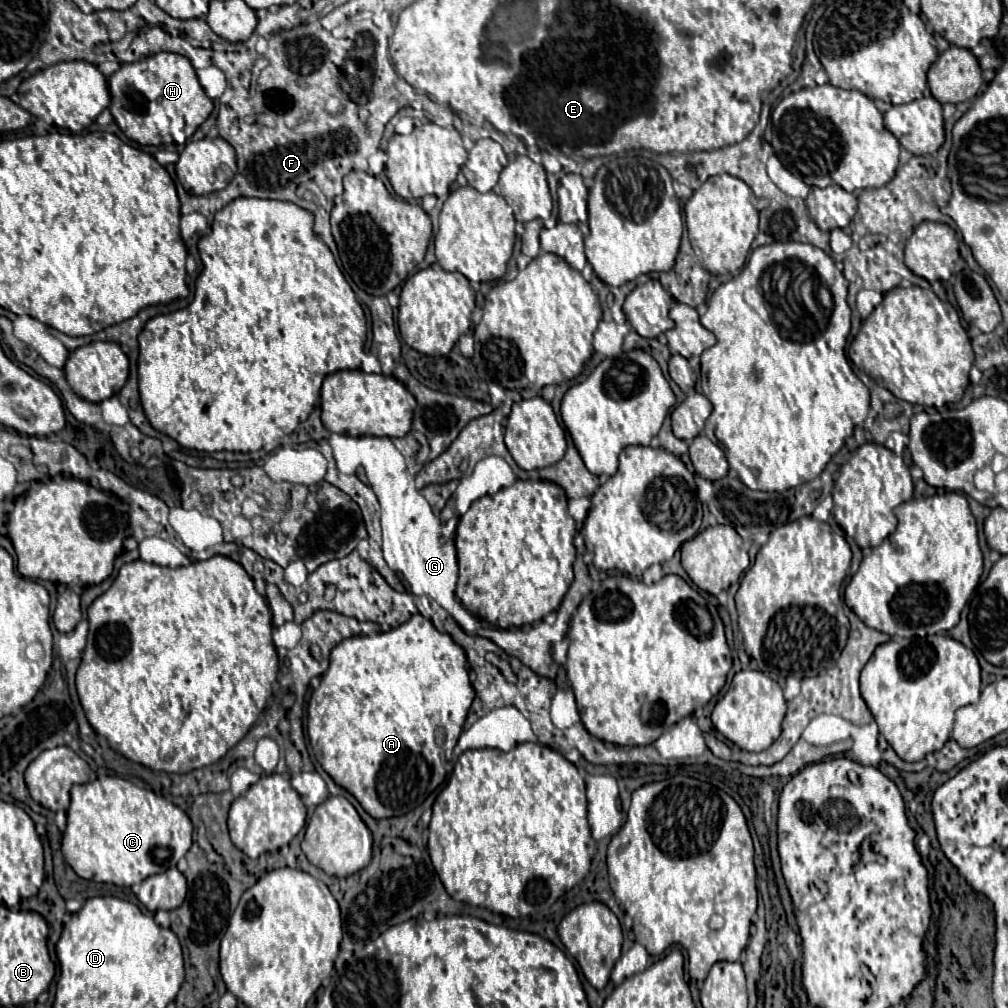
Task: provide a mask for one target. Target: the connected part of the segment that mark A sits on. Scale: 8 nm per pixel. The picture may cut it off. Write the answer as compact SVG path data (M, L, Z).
M413 615L407 623L387 631L387 633L377 633L377 635L357 635L357 637L349 637L343 639L333 651L331 651L331 659L329 659L329 669L327 673L321 677L321 685L311 693L307 707L307 733L313 753L317 757L317 761L321 763L321 767L329 773L329 777L341 785L343 789L347 789L359 803L361 807L375 819L383 819L383 817L397 817L397 815L405 815L409 811L413 811L415 807L419 807L429 793L433 793L447 775L447 763L453 757L453 747L457 745L457 739L463 731L463 723L467 717L467 711L471 707L475 699L475 691L473 691L472 683L469 679L469 669L467 669L467 655L463 651L461 645L457 645L447 633L441 633L435 629L435 625L431 623L431 619L423 617L423 615Z

